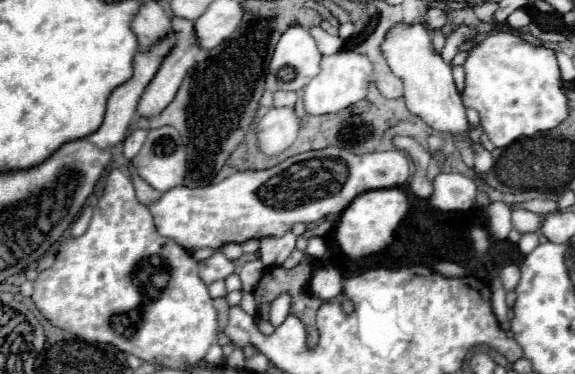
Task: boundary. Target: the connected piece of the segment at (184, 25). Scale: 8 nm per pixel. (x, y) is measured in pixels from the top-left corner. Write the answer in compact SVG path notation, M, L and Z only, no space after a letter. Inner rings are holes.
M174 17L174 19L172 19L172 27L174 27L174 31L176 31L176 33L174 33L174 45L172 45L170 53L164 57L164 61L160 63L160 69L156 71L154 79L148 83L144 95L142 95L140 103L138 103L138 115L142 115L142 117L160 113L160 111L174 99L174 95L176 95L176 91L178 91L182 79L186 77L188 69L190 69L192 65L196 65L196 61L198 61L198 57L200 57L200 53L202 53L202 47L200 47L200 43L198 43L198 37L196 37L194 23L192 23L192 21Z

